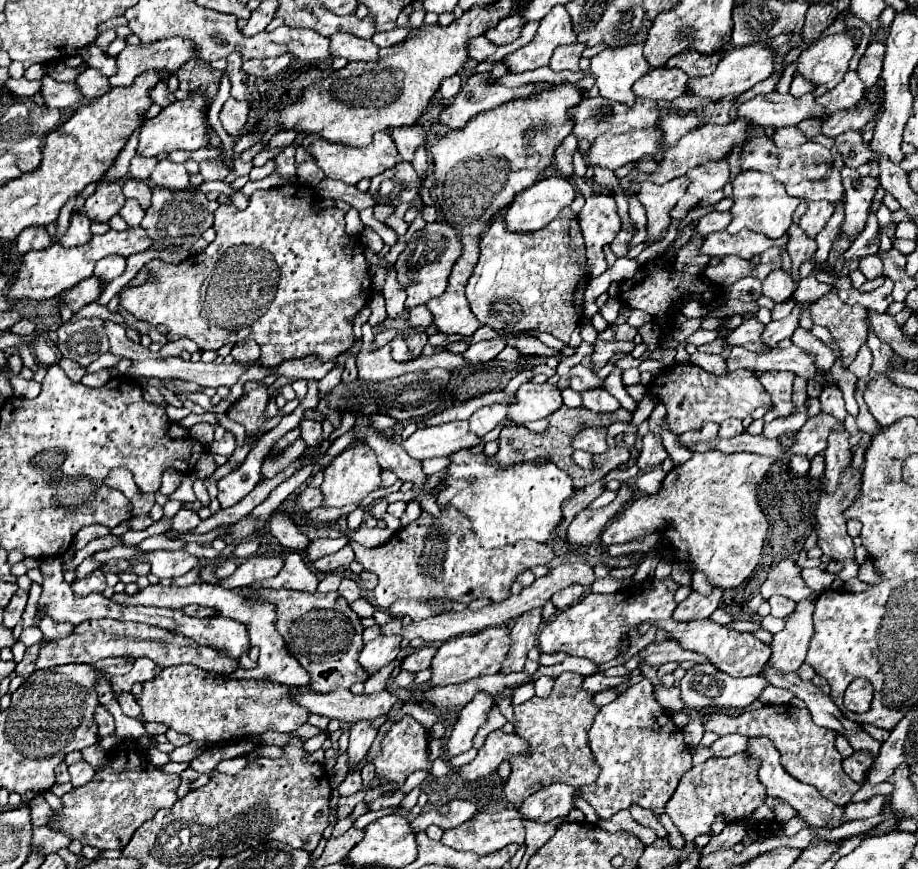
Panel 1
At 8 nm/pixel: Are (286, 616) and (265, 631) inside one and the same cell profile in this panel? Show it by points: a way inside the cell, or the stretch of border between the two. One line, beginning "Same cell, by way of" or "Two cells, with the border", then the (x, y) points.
Two cells, with the border (252, 599), (252, 601), (261, 599), (274, 602), (276, 606), (277, 632), (285, 640), (287, 650), (309, 674), (309, 687)

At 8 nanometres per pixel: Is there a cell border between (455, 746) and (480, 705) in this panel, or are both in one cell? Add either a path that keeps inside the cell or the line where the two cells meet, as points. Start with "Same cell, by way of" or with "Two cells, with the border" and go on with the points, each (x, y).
Same cell, by way of (466, 726)

